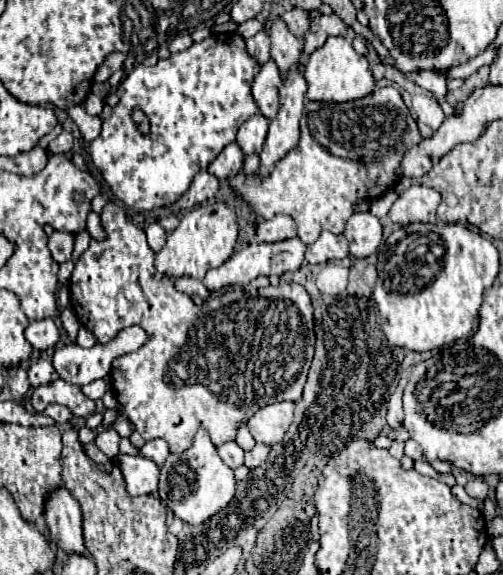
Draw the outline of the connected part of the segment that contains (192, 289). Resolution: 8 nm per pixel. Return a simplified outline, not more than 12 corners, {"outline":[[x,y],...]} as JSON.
{"outline":[[191,276],[169,278],[177,290],[207,300],[201,280]]}

